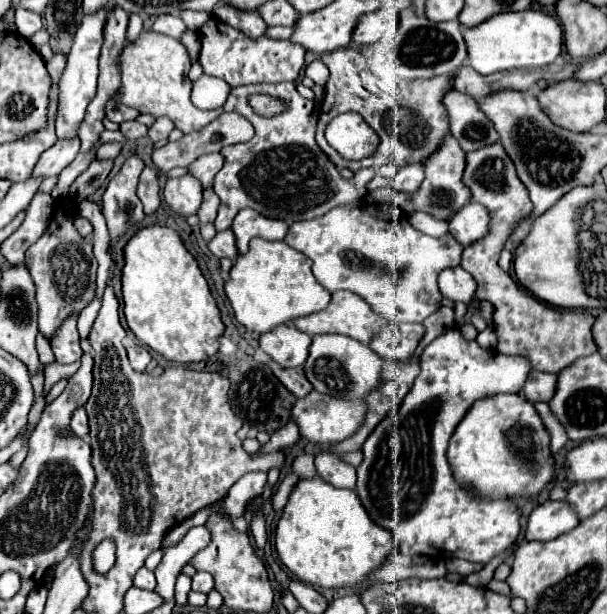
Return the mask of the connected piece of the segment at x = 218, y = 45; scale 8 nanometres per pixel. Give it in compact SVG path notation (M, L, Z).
M208 21L200 27L200 65L206 75L222 77L232 87L250 85L250 83L282 83L296 81L300 69L304 67L306 49L292 41L276 41L276 39L248 39L240 31L222 25L220 21Z

